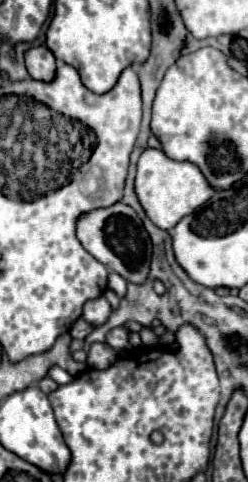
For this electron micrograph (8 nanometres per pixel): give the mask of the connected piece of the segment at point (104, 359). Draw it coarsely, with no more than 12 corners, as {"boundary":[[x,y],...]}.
{"boundary":[[93,344],[89,368],[105,370],[117,362],[109,344]]}

